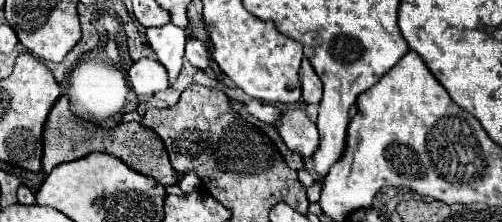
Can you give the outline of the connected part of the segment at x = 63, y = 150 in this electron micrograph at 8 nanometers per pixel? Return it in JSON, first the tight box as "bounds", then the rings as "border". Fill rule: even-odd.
{"bounds":[42,102,176,186],"border":[[[56,102],[48,114],[46,124],[44,124],[42,140],[44,140],[44,156],[42,156],[42,170],[44,172],[52,172],[54,166],[58,166],[62,162],[78,160],[78,158],[92,154],[92,152],[108,152],[108,154],[120,158],[132,170],[142,172],[144,176],[152,176],[162,186],[176,184],[176,176],[174,176],[176,172],[170,166],[168,154],[162,146],[162,140],[150,128],[144,128],[136,122],[118,124],[110,130],[104,130],[104,128],[96,126],[94,122],[86,122],[86,120],[74,116],[70,110],[66,110],[66,106],[62,106],[62,102]]]}

